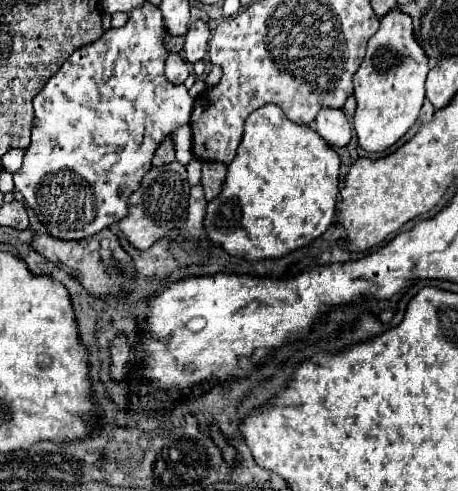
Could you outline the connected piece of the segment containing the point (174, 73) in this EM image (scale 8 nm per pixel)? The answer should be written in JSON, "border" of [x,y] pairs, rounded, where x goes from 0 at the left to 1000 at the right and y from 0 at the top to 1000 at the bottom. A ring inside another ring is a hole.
{"border":[[[369,110],[360,130],[360,155],[373,171],[400,171],[413,155],[413,138],[391,110]]]}

